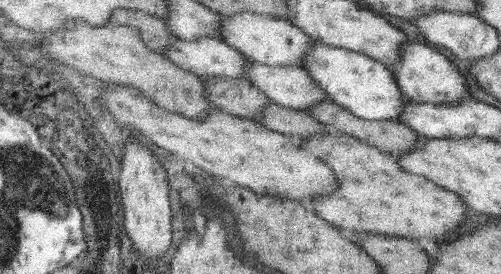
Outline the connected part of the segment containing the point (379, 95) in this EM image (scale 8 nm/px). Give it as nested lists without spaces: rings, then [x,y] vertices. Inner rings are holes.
[[[315,42],[307,53],[303,68],[310,72],[317,86],[329,94],[329,101],[348,108],[359,118],[399,121],[408,101],[410,104],[409,98],[399,88],[393,68],[363,53]]]

